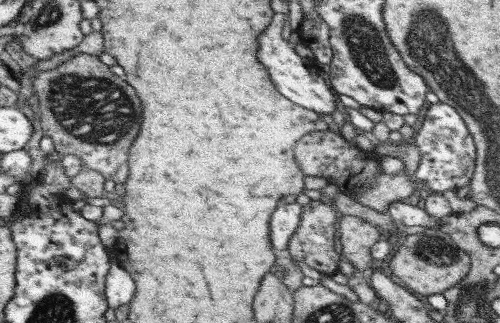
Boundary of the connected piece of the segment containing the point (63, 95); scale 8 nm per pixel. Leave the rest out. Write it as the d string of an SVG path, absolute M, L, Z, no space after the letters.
M79 53L49 71L35 71L32 85L38 98L42 133L53 140L55 150L61 156L77 153L84 165L101 172L107 180L127 183L130 178L129 150L143 124L143 102L137 96L137 90L113 74L111 66L101 62L101 56L87 53Z

